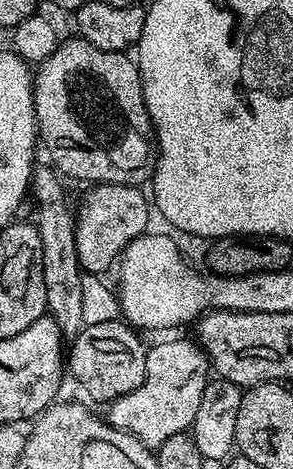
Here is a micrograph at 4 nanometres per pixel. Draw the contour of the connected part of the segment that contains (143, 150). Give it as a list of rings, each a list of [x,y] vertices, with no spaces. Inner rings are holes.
[[[73,35],[70,41],[62,40],[54,53],[36,66],[33,78],[33,110],[37,116],[37,132],[40,144],[43,146],[44,152],[45,149],[49,152],[50,158],[48,160],[55,166],[57,173],[66,178],[68,178],[67,176],[74,177],[77,181],[89,181],[88,183],[103,185],[140,186],[141,181],[148,182],[152,178],[155,164],[155,134],[143,99],[143,87],[141,86],[141,76],[137,70],[137,62],[128,52],[103,51],[80,35]]]

